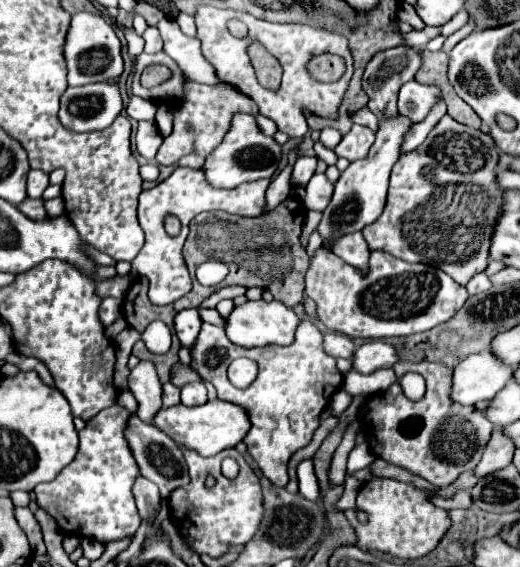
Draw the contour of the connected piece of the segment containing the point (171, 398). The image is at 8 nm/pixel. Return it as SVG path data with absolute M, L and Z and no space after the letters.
M166 382L164 384L164 392L162 392L162 400L164 400L164 406L174 406L174 404L180 404L180 388L174 386L172 382Z

